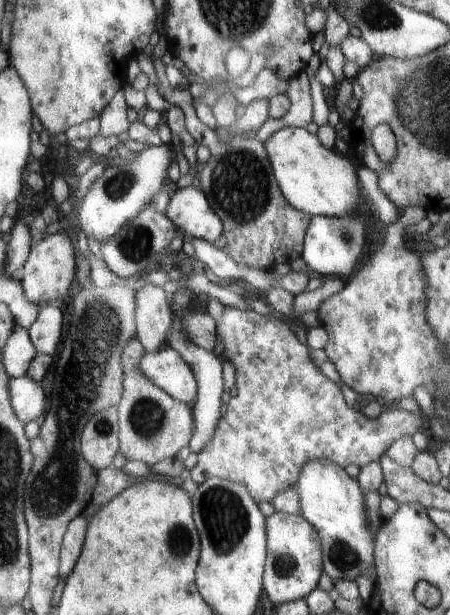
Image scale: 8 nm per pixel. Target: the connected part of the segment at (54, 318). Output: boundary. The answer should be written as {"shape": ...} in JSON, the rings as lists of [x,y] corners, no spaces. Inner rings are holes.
{"shape":[[[48,304],[41,307],[39,320],[31,328],[30,334],[38,353],[55,356],[61,346],[61,336],[65,330],[63,310],[57,304]]]}

